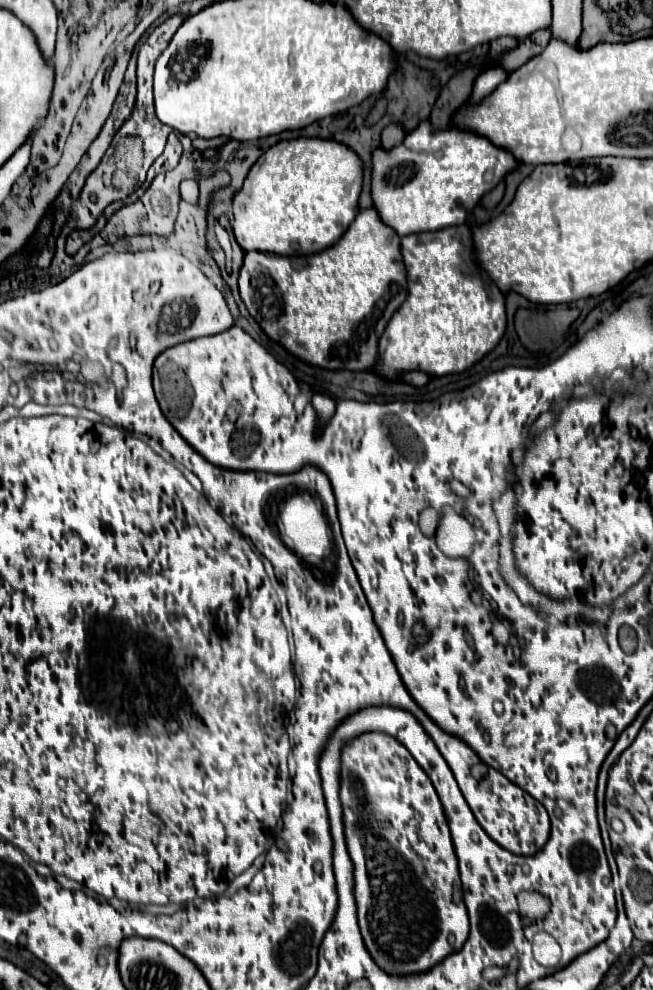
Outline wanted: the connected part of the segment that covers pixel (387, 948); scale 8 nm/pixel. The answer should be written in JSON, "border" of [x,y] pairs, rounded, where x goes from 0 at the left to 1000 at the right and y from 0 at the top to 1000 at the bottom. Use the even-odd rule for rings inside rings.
{"border":[[[562,739],[556,743],[547,743],[544,747],[534,747],[534,752],[522,760],[522,812],[525,812],[531,859],[544,873],[544,909],[547,909],[550,937],[553,937],[559,956],[565,964],[571,966],[571,970],[596,984],[632,984],[632,982],[651,982],[660,976],[666,976],[672,970],[678,970],[685,964],[700,962],[709,956],[709,949],[715,949],[715,941],[718,941],[715,917],[706,909],[706,889],[703,889],[703,879],[700,879],[700,867],[697,867],[697,861],[691,859],[691,844],[688,844],[685,828],[678,824],[678,816],[672,812],[666,796],[660,788],[654,788],[654,782],[642,776],[642,772],[636,772],[623,756],[617,756],[617,752],[611,752],[605,745],[583,741],[583,739]],[[568,885],[577,885],[577,891],[568,891]]]}

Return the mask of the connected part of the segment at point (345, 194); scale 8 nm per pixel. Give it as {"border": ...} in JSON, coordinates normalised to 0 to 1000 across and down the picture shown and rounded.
{"border":[[[495,139],[430,141],[415,147],[381,172],[372,190],[357,200],[357,236],[372,253],[397,253],[433,259],[467,259],[492,255],[519,242],[547,216],[556,190],[556,164],[528,145]]]}

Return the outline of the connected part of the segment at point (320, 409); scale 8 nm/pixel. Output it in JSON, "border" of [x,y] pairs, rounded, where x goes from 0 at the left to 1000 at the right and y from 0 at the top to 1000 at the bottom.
{"border":[[[482,398],[482,400],[479,400],[479,410],[482,410],[482,414],[485,414],[492,426],[501,424],[501,422],[507,422],[507,416],[513,414],[513,406],[510,406],[510,402],[495,400],[495,398]]]}

